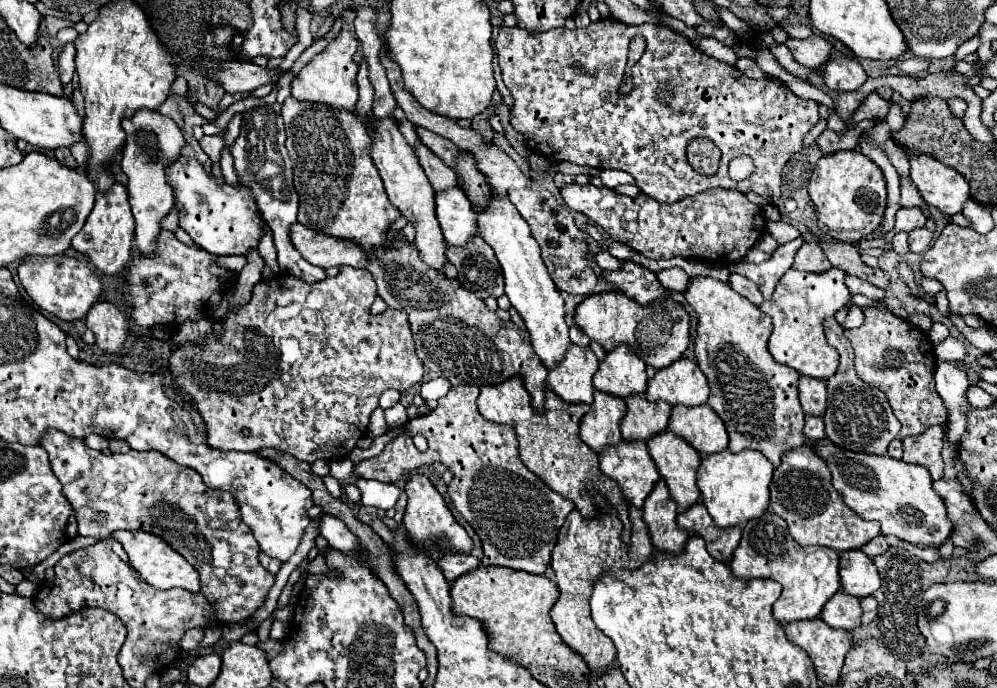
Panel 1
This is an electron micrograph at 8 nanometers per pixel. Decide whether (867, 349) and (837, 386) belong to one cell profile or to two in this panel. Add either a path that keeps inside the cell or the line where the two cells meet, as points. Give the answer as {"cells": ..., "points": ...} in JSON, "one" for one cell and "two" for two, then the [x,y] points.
{"cells":"two","points":[[844,330],[844,335],[850,341],[855,353],[854,365],[858,377],[883,391],[891,407]]}

